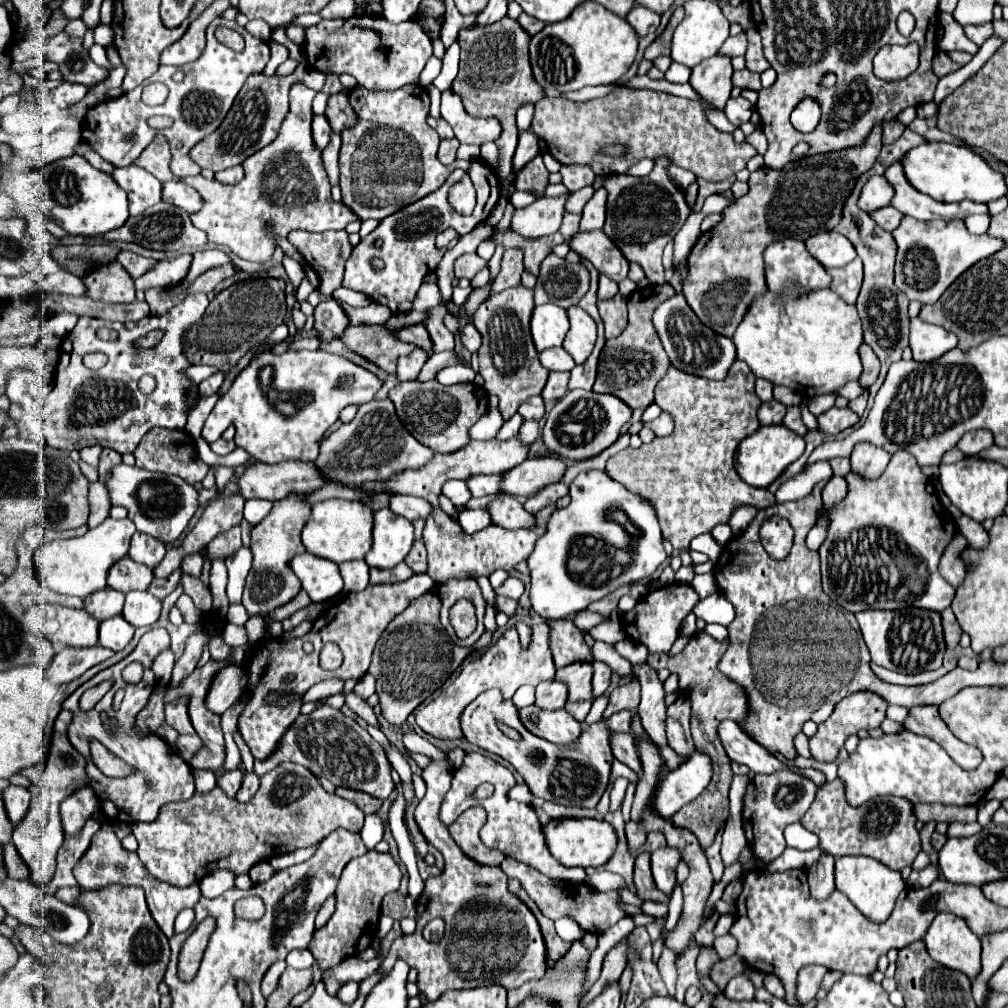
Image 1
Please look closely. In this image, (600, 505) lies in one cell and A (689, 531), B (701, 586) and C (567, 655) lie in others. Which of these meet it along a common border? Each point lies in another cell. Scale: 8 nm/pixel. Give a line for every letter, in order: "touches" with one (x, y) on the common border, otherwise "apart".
A: touches (641, 497)
B: apart
C: touches (559, 618)

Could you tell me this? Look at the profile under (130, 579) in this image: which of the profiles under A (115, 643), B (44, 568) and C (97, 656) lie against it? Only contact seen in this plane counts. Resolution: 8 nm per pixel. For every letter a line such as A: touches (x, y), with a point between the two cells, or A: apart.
A: apart
B: touches (112, 566)
C: apart

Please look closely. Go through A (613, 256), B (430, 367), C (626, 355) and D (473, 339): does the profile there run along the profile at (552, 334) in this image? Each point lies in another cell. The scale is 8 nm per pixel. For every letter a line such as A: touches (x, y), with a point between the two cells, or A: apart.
A: apart
B: apart
C: apart
D: apart

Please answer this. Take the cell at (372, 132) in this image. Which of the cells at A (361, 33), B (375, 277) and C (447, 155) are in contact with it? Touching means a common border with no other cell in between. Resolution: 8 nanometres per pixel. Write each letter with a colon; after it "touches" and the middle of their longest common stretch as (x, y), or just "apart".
A: touches (386, 90)
B: touches (423, 196)
C: touches (439, 158)

